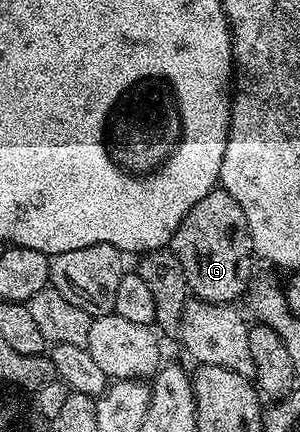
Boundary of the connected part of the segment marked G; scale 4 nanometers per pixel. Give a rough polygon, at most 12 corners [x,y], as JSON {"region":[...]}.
{"region":[[197,198],[171,248],[194,298],[233,305],[254,280],[243,207]]}

